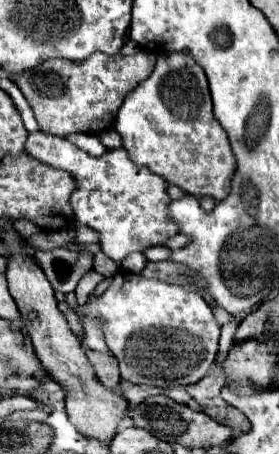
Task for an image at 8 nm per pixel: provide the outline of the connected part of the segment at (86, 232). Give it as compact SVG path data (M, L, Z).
M87 226L75 228L75 244L85 246L85 244L99 244L99 234Z

